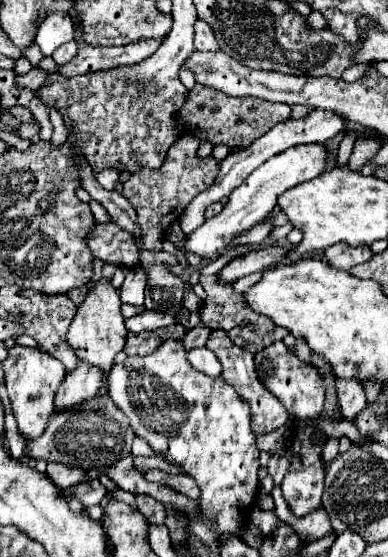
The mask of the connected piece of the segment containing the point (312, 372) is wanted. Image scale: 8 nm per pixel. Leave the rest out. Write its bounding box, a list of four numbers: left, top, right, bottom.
[255,341,325,419]

